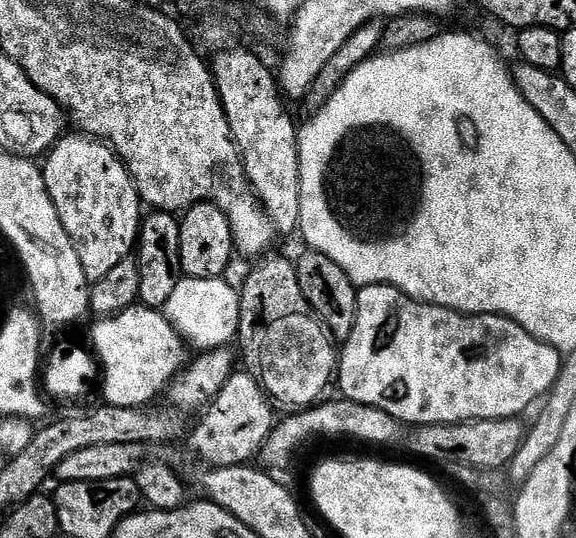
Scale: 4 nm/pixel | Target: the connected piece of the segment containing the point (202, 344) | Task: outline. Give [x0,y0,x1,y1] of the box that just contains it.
[164,277,240,352]

